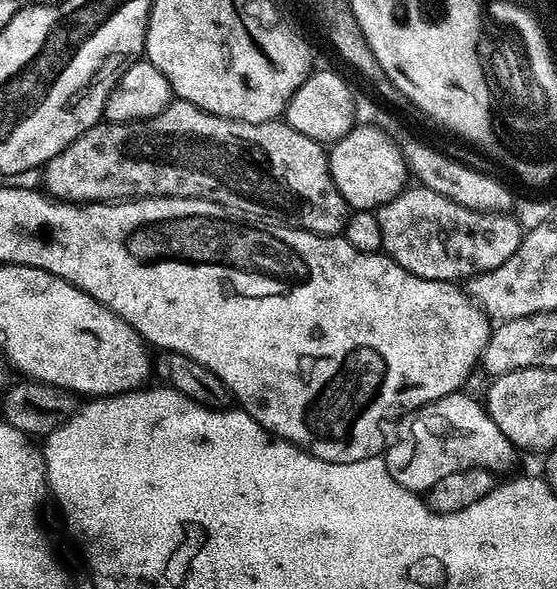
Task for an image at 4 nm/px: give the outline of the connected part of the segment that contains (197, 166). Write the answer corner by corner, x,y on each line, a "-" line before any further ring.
171,99
170,105
160,114
156,114
147,120
131,120
129,124
116,124
113,122
99,122
93,128
89,128
80,138
73,140
63,152
56,154
44,166
46,172
46,188
53,199
63,202
121,202
143,196
175,196
176,198
200,198
222,204
239,214
249,214
254,218
269,218
274,222
288,224
292,228
302,228
305,232
315,232
321,236
336,236
345,229
348,209
340,190
336,188
336,182
332,180
330,173
330,158
327,149
317,144
308,134
300,134
300,130
292,130
292,126
281,119
269,120
253,124
252,122
240,122
229,120
223,116
217,116
211,112
205,112
197,108
187,100

